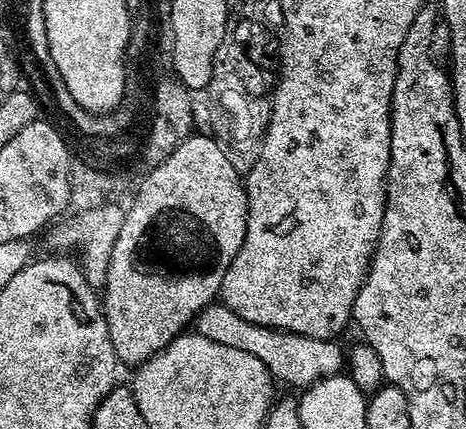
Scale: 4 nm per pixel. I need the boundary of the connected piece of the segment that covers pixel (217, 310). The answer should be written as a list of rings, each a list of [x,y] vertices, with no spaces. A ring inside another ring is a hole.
[[[219,300],[212,302],[196,316],[193,330],[206,340],[257,356],[257,359],[265,364],[274,381],[279,384],[284,382],[287,386],[299,386],[298,388],[312,386],[323,378],[340,373],[345,366],[345,350],[338,346],[340,344],[338,341],[314,338],[288,330],[271,330],[267,326],[253,324],[237,316],[233,308],[224,306]]]

